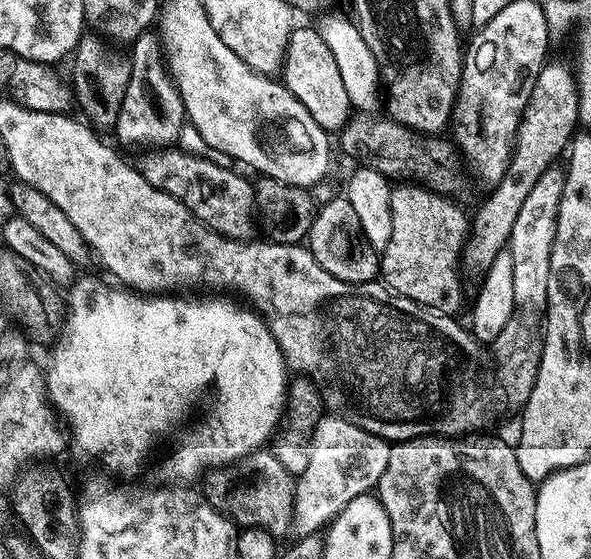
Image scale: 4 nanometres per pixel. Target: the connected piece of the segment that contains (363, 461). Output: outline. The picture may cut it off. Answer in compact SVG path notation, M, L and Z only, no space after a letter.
M324 416L313 431L308 450L308 463L296 478L296 504L292 517L297 535L323 531L350 500L375 491L382 472L390 461L392 446L384 438L363 430L348 418Z

